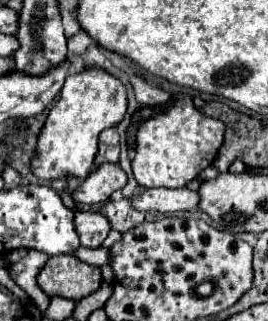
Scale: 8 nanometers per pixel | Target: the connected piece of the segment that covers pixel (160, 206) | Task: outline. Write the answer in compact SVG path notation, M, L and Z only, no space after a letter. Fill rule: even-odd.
M146 188L142 194L130 198L132 208L174 214L180 210L194 210L198 206L198 192L188 188Z

